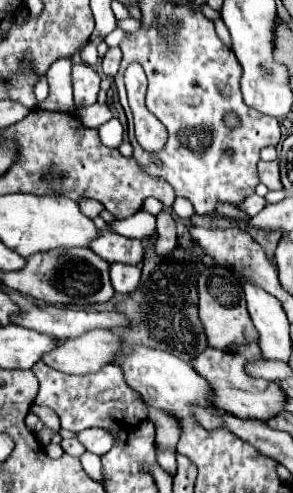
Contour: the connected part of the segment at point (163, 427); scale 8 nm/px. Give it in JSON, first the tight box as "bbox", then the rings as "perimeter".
{"bbox":[147,405,181,449],"perimeter":[[[147,405],[147,411],[149,411],[149,419],[153,421],[153,425],[157,429],[157,443],[161,447],[175,449],[175,445],[179,441],[179,435],[181,435],[179,421],[175,421],[175,417],[169,415],[163,409],[153,409],[153,407]]]}

